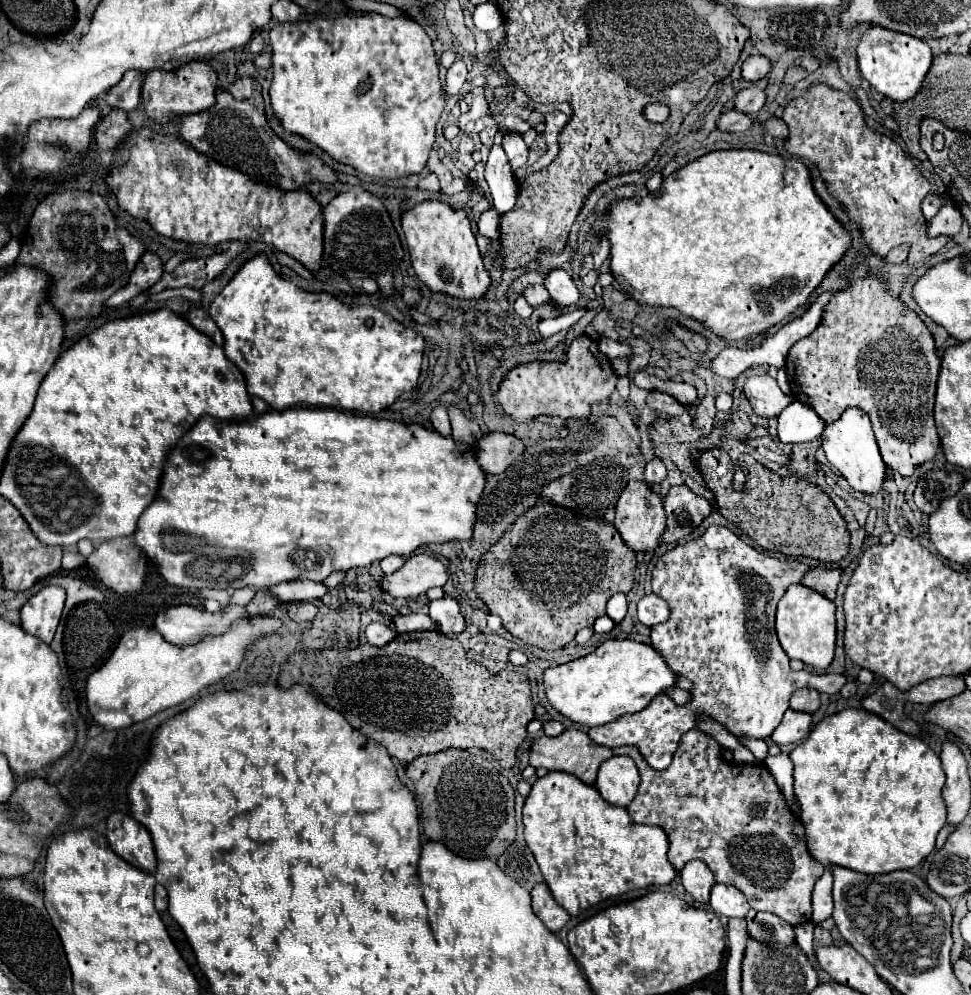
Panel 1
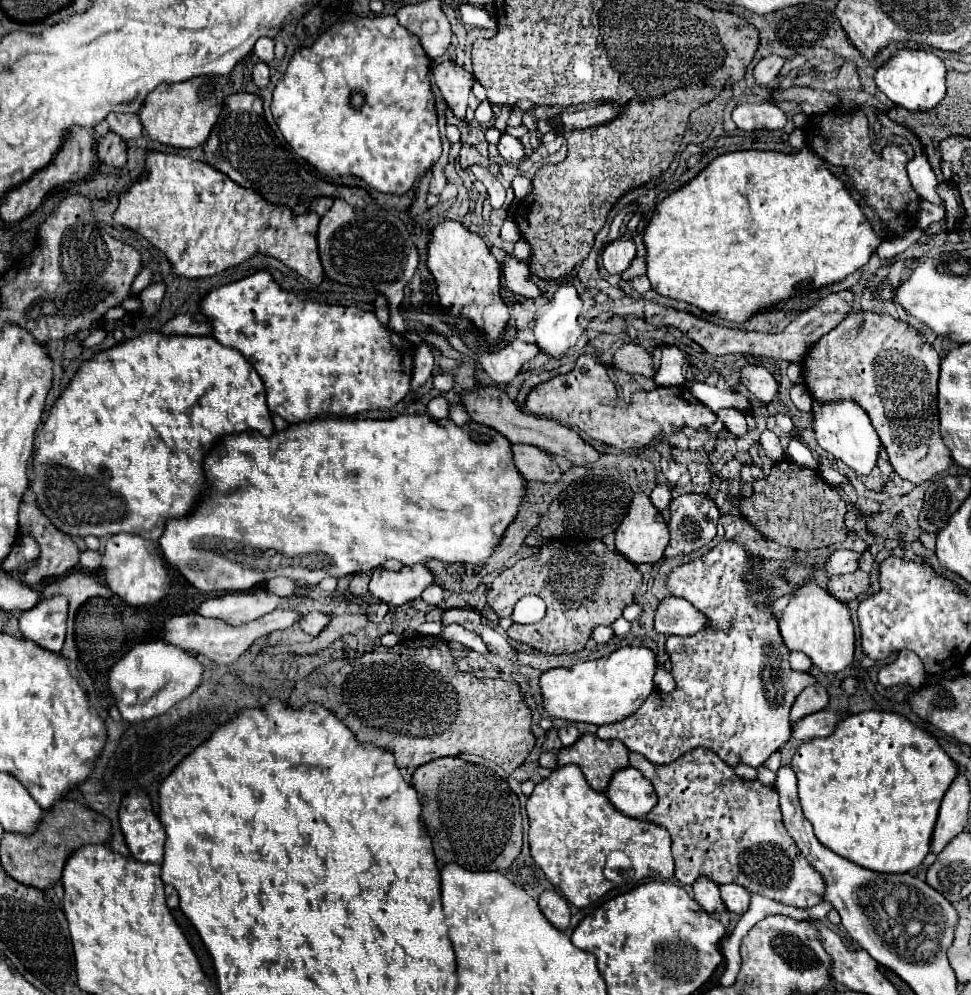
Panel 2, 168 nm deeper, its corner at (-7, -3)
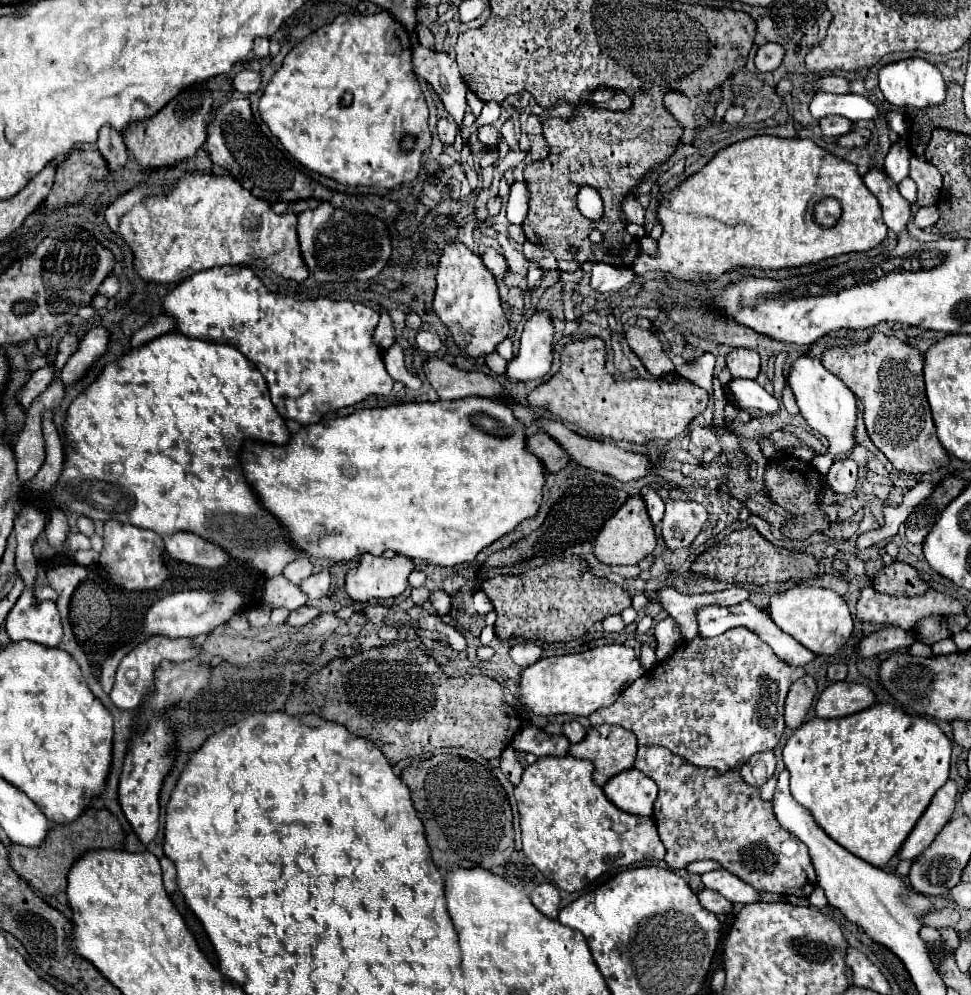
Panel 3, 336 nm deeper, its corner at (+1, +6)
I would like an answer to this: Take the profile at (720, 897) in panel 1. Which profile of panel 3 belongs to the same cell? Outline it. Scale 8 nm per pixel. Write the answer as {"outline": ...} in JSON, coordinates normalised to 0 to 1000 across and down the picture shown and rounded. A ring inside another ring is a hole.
{"outline":[[[737,873],[737,875],[729,875],[723,879],[723,889],[729,893],[739,895],[742,899],[746,899],[750,906],[756,906],[760,910],[768,910],[768,908],[779,908],[781,906],[781,895],[777,891],[772,891],[770,887],[766,887],[764,883],[760,883],[758,879],[754,879],[748,873]]]}

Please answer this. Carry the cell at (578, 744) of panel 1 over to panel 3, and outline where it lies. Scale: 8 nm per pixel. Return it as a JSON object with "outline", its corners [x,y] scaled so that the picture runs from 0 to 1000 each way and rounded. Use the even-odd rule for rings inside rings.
{"outline":[[[620,729],[620,731],[610,731],[604,737],[604,745],[597,745],[595,749],[587,751],[587,759],[591,759],[593,763],[606,763],[612,767],[612,787],[616,791],[622,791],[622,787],[632,781],[634,777],[641,777],[645,773],[653,771],[653,763],[655,763],[655,755],[657,755],[657,747],[653,737],[649,737],[647,733],[639,731],[639,729]]]}

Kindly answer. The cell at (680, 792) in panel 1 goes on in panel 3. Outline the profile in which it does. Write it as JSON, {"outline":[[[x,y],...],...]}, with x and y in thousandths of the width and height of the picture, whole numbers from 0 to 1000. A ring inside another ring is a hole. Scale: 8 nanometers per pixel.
{"outline":[[[657,751],[655,769],[676,785],[680,797],[674,809],[674,825],[686,851],[684,865],[692,873],[704,873],[713,865],[733,863],[746,873],[766,883],[781,895],[801,899],[832,902],[840,891],[840,877],[832,851],[803,831],[795,817],[795,807],[785,805],[781,791],[768,789],[762,775],[735,777],[735,773],[715,773],[702,761],[694,761],[682,751]]]}

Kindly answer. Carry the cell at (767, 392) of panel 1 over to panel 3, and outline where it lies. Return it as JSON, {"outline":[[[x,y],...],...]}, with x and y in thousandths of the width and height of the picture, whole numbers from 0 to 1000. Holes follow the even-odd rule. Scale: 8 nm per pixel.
{"outline":[[[758,349],[748,359],[750,371],[756,381],[779,381],[783,375],[783,357],[770,349]]]}

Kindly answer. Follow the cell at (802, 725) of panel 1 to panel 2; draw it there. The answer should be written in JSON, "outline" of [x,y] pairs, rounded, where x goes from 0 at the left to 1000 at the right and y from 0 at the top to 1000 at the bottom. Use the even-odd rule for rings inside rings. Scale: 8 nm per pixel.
{"outline":[[[844,714],[840,718],[834,718],[830,722],[824,722],[816,728],[816,744],[822,746],[832,746],[836,742],[849,742],[855,740],[861,726],[865,724],[865,720],[861,716],[855,714]]]}

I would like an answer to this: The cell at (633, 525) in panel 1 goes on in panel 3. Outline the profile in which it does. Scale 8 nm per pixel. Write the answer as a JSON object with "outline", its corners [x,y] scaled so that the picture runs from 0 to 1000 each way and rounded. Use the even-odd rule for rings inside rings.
{"outline":[[[655,497],[655,499],[649,499],[636,512],[636,516],[622,526],[622,530],[618,532],[618,536],[612,542],[612,560],[622,568],[655,568],[665,558],[669,558],[674,554],[674,550],[676,550],[674,530],[667,522],[661,499]]]}

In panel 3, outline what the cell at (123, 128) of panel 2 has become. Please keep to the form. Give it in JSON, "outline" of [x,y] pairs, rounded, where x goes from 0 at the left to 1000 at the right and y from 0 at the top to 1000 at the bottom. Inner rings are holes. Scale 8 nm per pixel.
{"outline":[[[111,128],[103,130],[99,148],[105,154],[107,162],[111,164],[113,174],[117,174],[117,172],[122,172],[122,170],[126,170],[130,166],[132,152],[130,152],[130,146],[126,142],[126,134],[122,134],[117,130],[111,130]]]}

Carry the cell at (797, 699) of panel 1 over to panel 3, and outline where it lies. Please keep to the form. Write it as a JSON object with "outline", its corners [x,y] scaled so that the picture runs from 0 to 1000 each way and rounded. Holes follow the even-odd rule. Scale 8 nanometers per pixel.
{"outline":[[[828,678],[826,682],[822,682],[809,701],[809,713],[807,713],[807,721],[809,721],[809,731],[814,733],[822,733],[836,709],[836,703],[840,698],[840,686],[834,678]]]}

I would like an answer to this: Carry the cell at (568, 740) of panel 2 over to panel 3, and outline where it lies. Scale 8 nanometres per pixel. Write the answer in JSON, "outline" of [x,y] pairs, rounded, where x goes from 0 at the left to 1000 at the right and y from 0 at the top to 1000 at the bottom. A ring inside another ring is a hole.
{"outline":[[[585,725],[585,727],[581,727],[581,739],[589,747],[597,747],[601,743],[601,739],[604,739],[604,733],[595,725]]]}

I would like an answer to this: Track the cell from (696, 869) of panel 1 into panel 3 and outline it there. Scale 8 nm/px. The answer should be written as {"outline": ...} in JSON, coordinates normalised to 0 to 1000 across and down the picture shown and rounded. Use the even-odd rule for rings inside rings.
{"outline":[[[721,893],[719,895],[719,904],[723,908],[725,914],[742,920],[742,918],[756,918],[756,908],[746,904],[739,895],[733,895],[733,893]]]}

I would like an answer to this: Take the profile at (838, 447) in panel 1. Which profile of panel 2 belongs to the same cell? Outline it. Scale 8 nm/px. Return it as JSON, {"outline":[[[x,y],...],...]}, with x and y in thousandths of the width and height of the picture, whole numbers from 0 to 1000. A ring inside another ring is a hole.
{"outline":[[[838,402],[836,418],[838,418],[838,436],[842,446],[851,454],[855,454],[861,462],[867,462],[871,468],[875,468],[882,476],[894,478],[902,468],[908,450],[906,438],[902,436],[894,416],[888,410],[884,410],[882,404],[861,404],[857,408],[849,408]]]}

